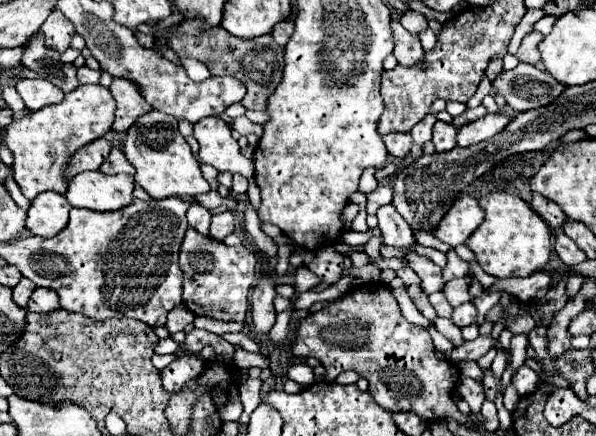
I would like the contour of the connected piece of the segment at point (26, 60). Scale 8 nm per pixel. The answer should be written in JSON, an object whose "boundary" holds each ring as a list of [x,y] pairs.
{"boundary":[[[37,33],[29,41],[29,45],[25,47],[21,65],[35,71],[43,79],[49,79],[53,85],[57,85],[65,93],[79,87],[75,67],[73,65],[63,65],[59,61],[59,53],[45,47],[45,37],[41,33]]]}

